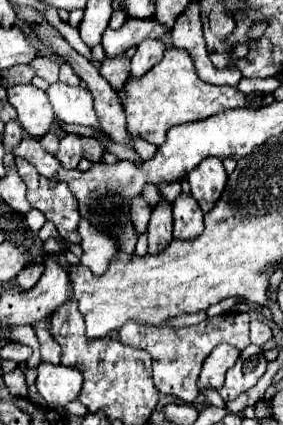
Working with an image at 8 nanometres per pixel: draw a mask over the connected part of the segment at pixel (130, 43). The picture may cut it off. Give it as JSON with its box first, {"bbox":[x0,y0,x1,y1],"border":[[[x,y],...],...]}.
{"bbox":[102,17,170,57],"border":[[[128,17],[120,29],[106,29],[102,37],[102,47],[106,57],[116,57],[126,53],[126,49],[136,47],[142,39],[164,39],[170,35],[170,29],[160,25],[156,19],[132,19]]]}

